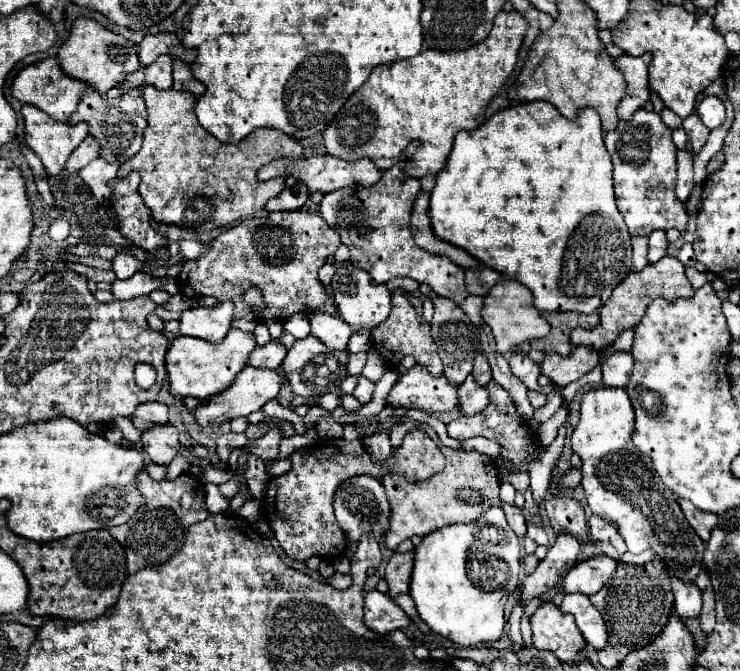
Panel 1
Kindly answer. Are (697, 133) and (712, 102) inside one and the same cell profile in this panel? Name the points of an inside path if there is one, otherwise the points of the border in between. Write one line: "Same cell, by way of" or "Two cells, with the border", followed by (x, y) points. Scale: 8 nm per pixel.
Two cells, with the border (696, 112), (696, 114), (701, 118), (701, 121), (703, 121), (703, 123), (705, 124), (705, 127), (708, 127), (710, 130)

